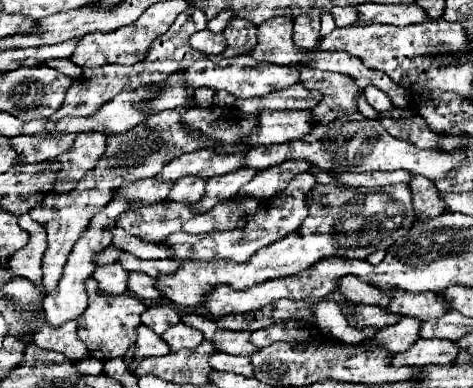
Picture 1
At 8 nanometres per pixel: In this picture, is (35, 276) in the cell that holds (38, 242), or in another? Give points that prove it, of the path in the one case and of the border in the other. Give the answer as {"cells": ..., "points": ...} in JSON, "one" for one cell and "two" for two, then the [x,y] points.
{"cells":"one","points":[[36,259]]}

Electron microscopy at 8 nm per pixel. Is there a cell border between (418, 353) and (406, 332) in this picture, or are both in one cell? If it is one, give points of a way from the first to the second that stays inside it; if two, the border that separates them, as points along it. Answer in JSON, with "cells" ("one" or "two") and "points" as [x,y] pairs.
{"cells":"two","points":[[393,354],[400,354],[401,352],[407,351],[410,347],[412,347],[414,343],[419,342],[421,338]]}

